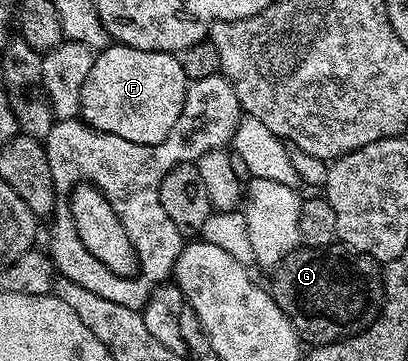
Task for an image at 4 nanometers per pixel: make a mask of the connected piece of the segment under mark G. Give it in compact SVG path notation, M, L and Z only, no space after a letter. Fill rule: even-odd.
M305 245L299 246L297 251L292 254L284 256L278 266L273 268L274 275L268 282L268 290L274 296L276 305L280 305L280 309L285 315L290 318L292 325L298 331L298 337L306 345L317 345L320 343L334 343L337 339L347 339L350 335L359 335L374 318L378 316L378 311L382 307L382 273L383 268L379 266L375 260L371 259L369 255L359 255L357 253L345 253L341 255L338 249L323 249L321 247L308 247Z

